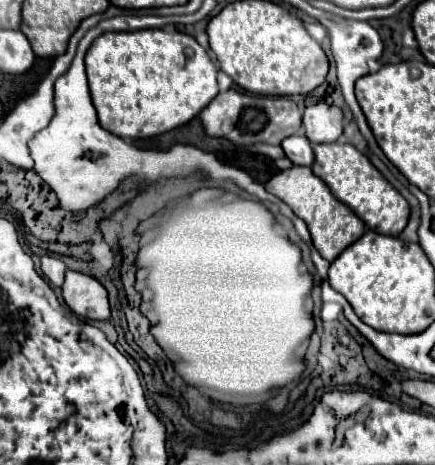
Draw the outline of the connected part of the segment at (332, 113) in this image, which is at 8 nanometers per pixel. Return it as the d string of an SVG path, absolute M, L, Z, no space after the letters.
M325 102L313 104L303 112L305 136L313 144L321 142L337 142L343 134L343 112L337 106L329 106Z

